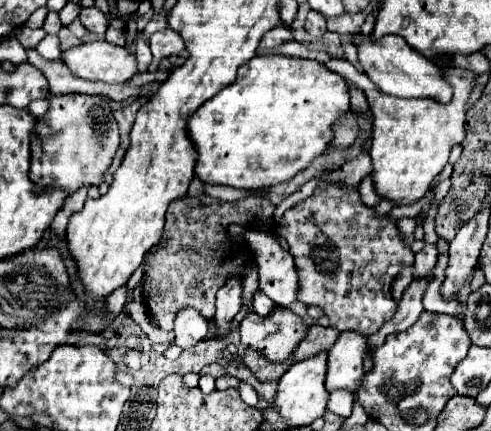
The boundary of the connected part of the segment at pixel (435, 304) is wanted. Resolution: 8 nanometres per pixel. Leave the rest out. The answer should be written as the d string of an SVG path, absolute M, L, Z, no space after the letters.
M440 239L438 241L438 249L440 249L440 255L438 255L438 263L434 267L434 279L430 281L426 293L424 293L424 309L426 311L432 311L432 313L448 313L448 315L458 315L462 309L458 305L458 299L456 297L450 297L450 299L444 299L440 295L440 285L444 281L444 269L448 265L448 241L446 239Z

